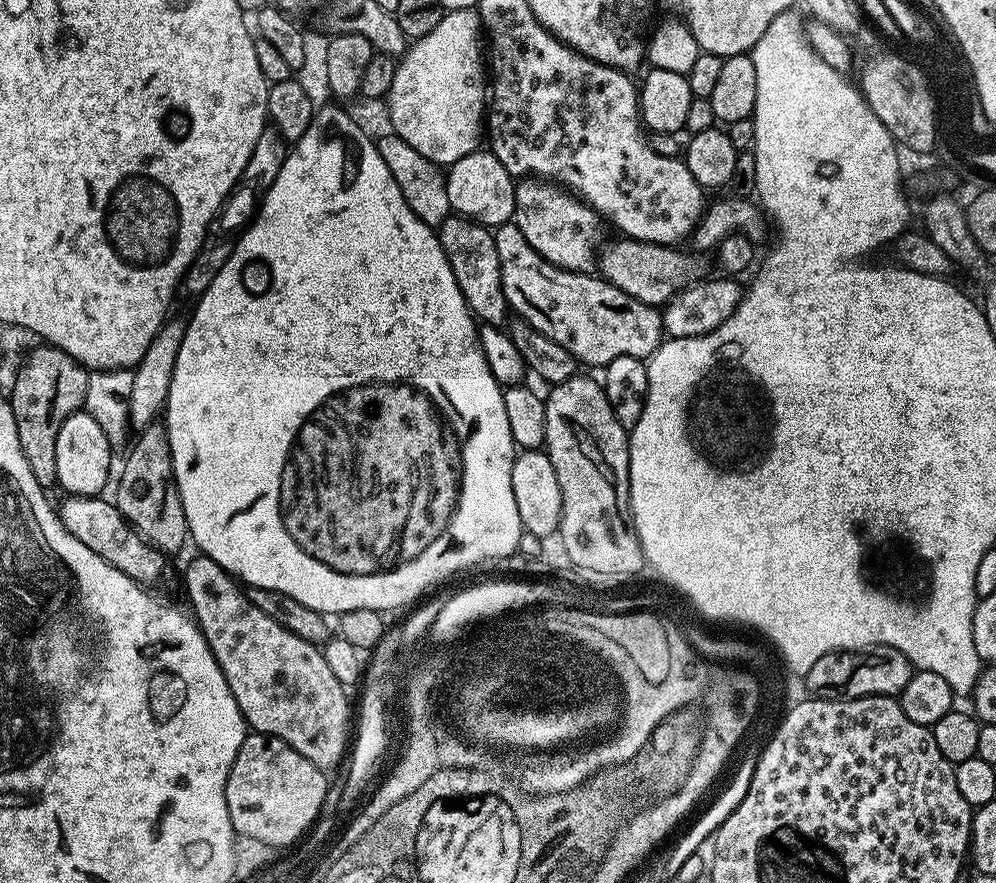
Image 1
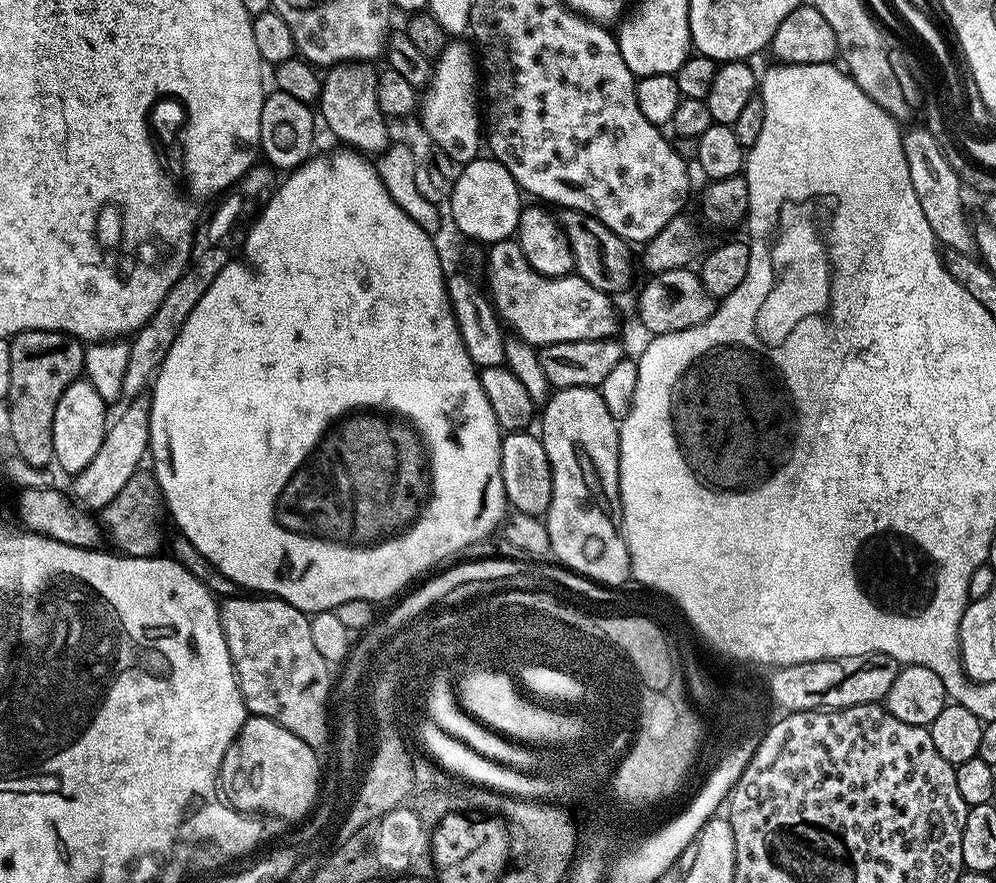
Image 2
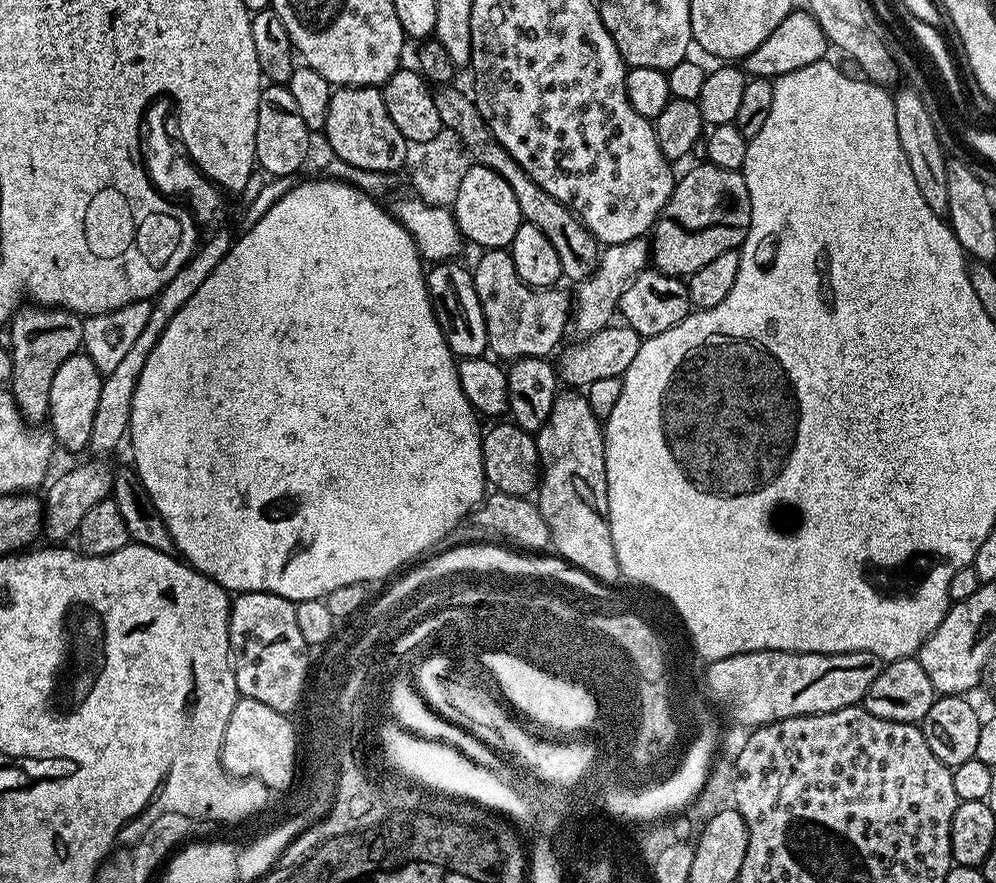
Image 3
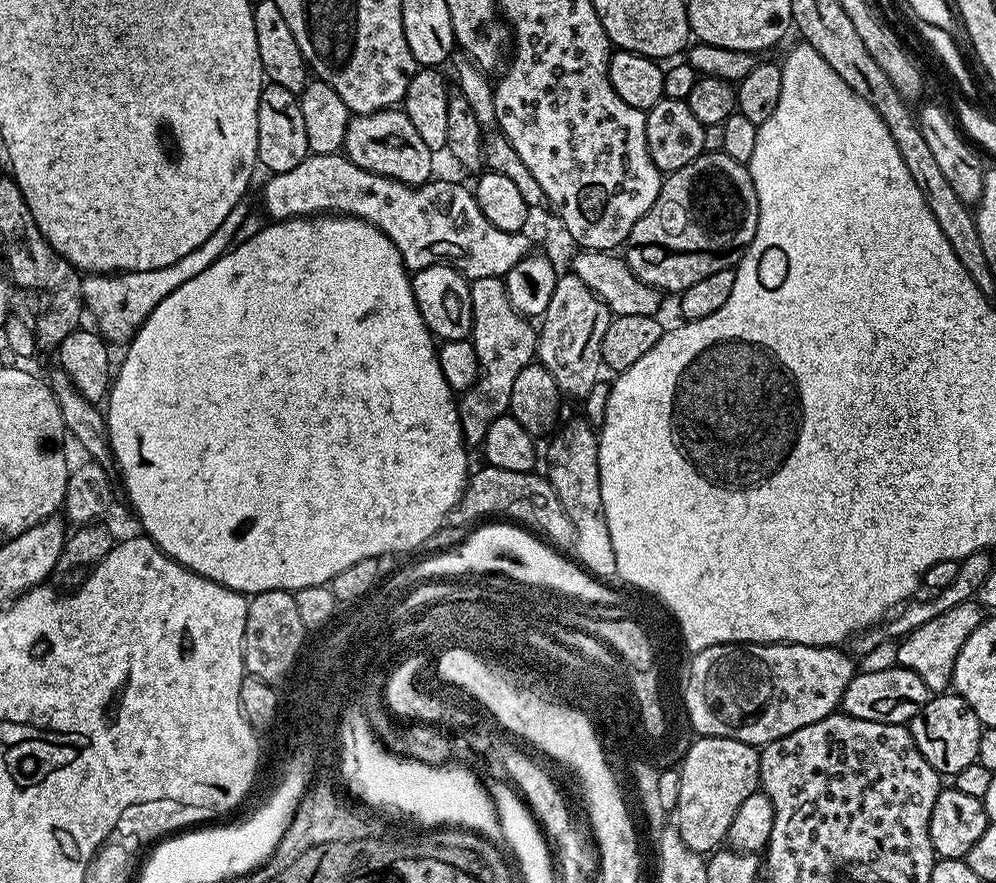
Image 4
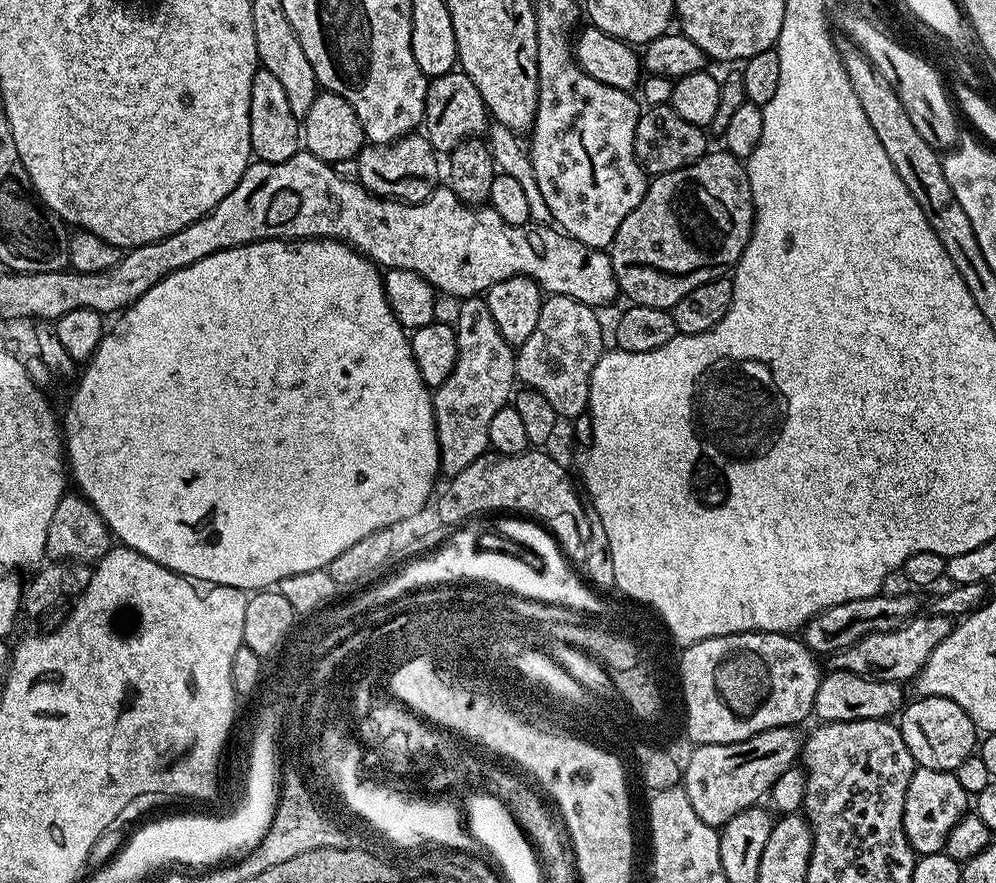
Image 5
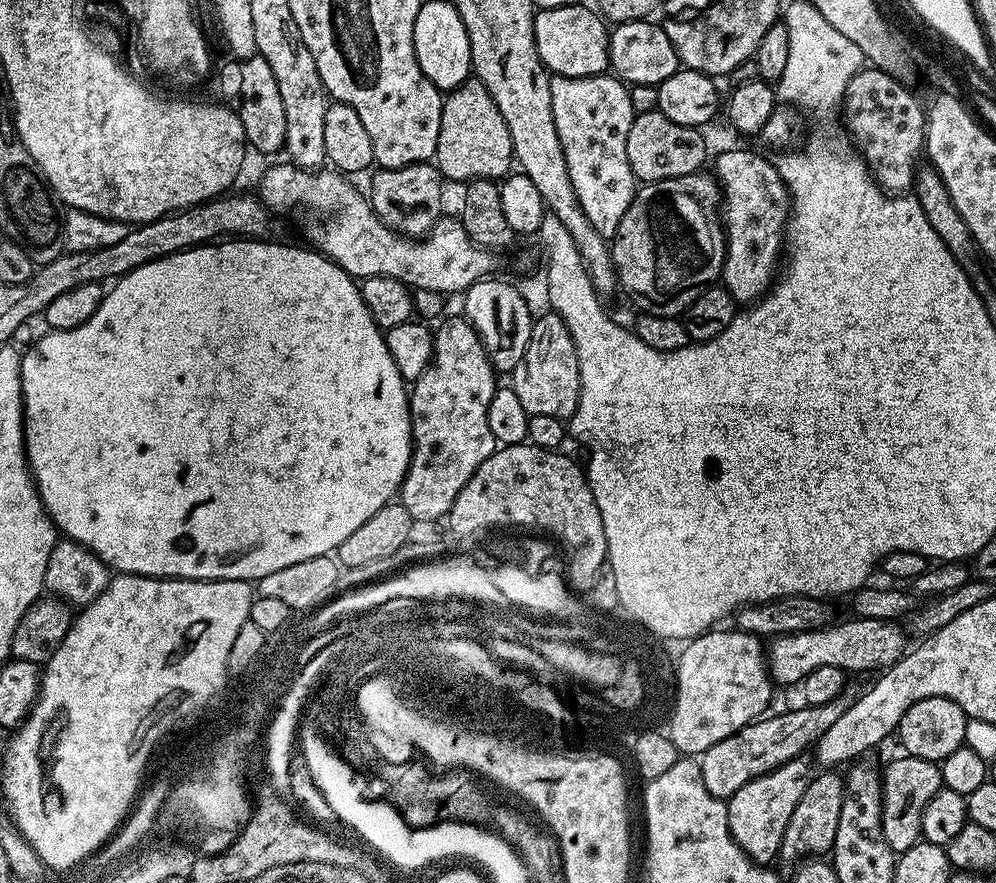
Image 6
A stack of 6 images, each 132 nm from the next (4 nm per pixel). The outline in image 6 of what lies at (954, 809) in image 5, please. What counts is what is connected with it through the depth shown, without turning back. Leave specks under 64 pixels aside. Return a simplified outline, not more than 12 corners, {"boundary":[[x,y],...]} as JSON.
{"boundary":[[935,760],[883,765],[882,834],[897,854],[921,843],[938,794]]}

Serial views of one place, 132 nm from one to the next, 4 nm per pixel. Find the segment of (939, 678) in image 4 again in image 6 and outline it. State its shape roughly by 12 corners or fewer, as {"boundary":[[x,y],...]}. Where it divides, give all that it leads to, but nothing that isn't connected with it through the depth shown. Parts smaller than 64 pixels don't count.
{"boundary":[[851,619],[775,637],[773,685],[818,666],[883,670],[910,636],[897,621]]}

